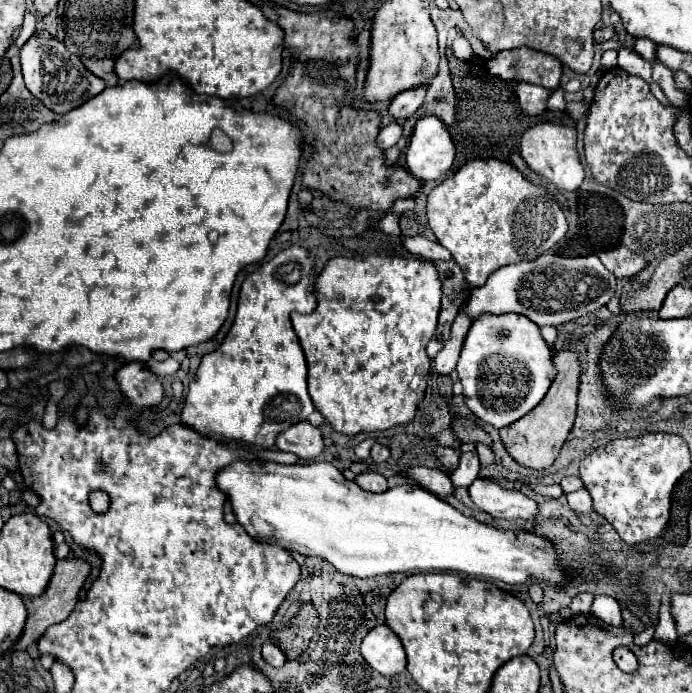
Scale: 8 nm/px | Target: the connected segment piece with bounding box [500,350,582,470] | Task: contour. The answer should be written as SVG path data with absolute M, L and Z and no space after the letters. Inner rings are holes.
M560 350L554 354L554 366L558 368L558 376L552 382L548 394L544 396L544 402L540 402L540 406L536 406L536 410L532 410L524 418L520 418L520 422L514 422L512 426L506 426L500 430L502 442L504 442L506 450L510 452L510 456L518 464L534 468L534 470L552 466L552 462L556 460L556 456L558 456L562 444L566 442L566 436L572 430L574 420L576 420L578 384L580 384L580 376L582 376L580 356L574 350Z

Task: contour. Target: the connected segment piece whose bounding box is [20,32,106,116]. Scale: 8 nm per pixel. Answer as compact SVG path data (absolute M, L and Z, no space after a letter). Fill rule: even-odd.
M48 32L34 34L22 46L20 58L22 58L22 74L24 74L24 82L26 82L28 90L36 98L40 98L40 102L44 102L44 106L48 106L58 116L82 106L84 102L98 96L106 88L104 80L94 76L82 64L82 60L78 56L70 54L68 48L62 42L58 42L54 36L50 36Z

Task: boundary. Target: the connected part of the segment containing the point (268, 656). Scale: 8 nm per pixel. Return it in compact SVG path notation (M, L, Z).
M266 642L264 646L262 646L262 656L264 656L264 660L268 662L268 664L272 664L272 666L282 666L288 658L284 656L284 652L276 646L276 644L272 644L272 642Z

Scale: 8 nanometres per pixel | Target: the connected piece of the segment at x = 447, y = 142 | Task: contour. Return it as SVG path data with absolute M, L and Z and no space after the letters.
M422 116L416 122L406 148L406 168L420 182L442 178L454 162L454 142L438 116Z

